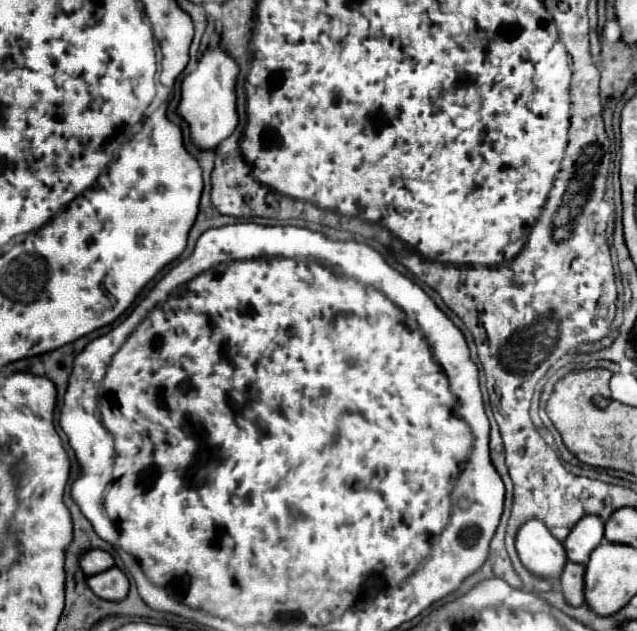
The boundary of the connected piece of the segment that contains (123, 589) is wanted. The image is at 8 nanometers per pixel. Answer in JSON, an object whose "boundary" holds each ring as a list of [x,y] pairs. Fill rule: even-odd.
{"boundary":[[[106,569],[106,573],[96,573],[88,577],[88,587],[102,599],[120,601],[128,595],[128,577],[118,569]]]}

